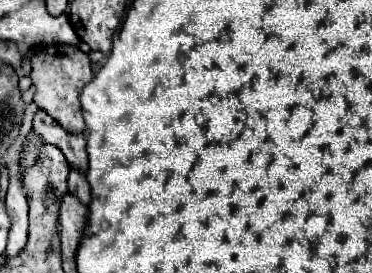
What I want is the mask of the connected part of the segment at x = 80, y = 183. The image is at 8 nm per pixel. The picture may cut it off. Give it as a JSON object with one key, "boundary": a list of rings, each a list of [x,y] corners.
{"boundary":[[[70,168],[70,176],[68,176],[68,190],[72,194],[78,194],[78,198],[82,198],[84,204],[90,202],[90,186],[84,174],[78,174],[78,170]]]}

